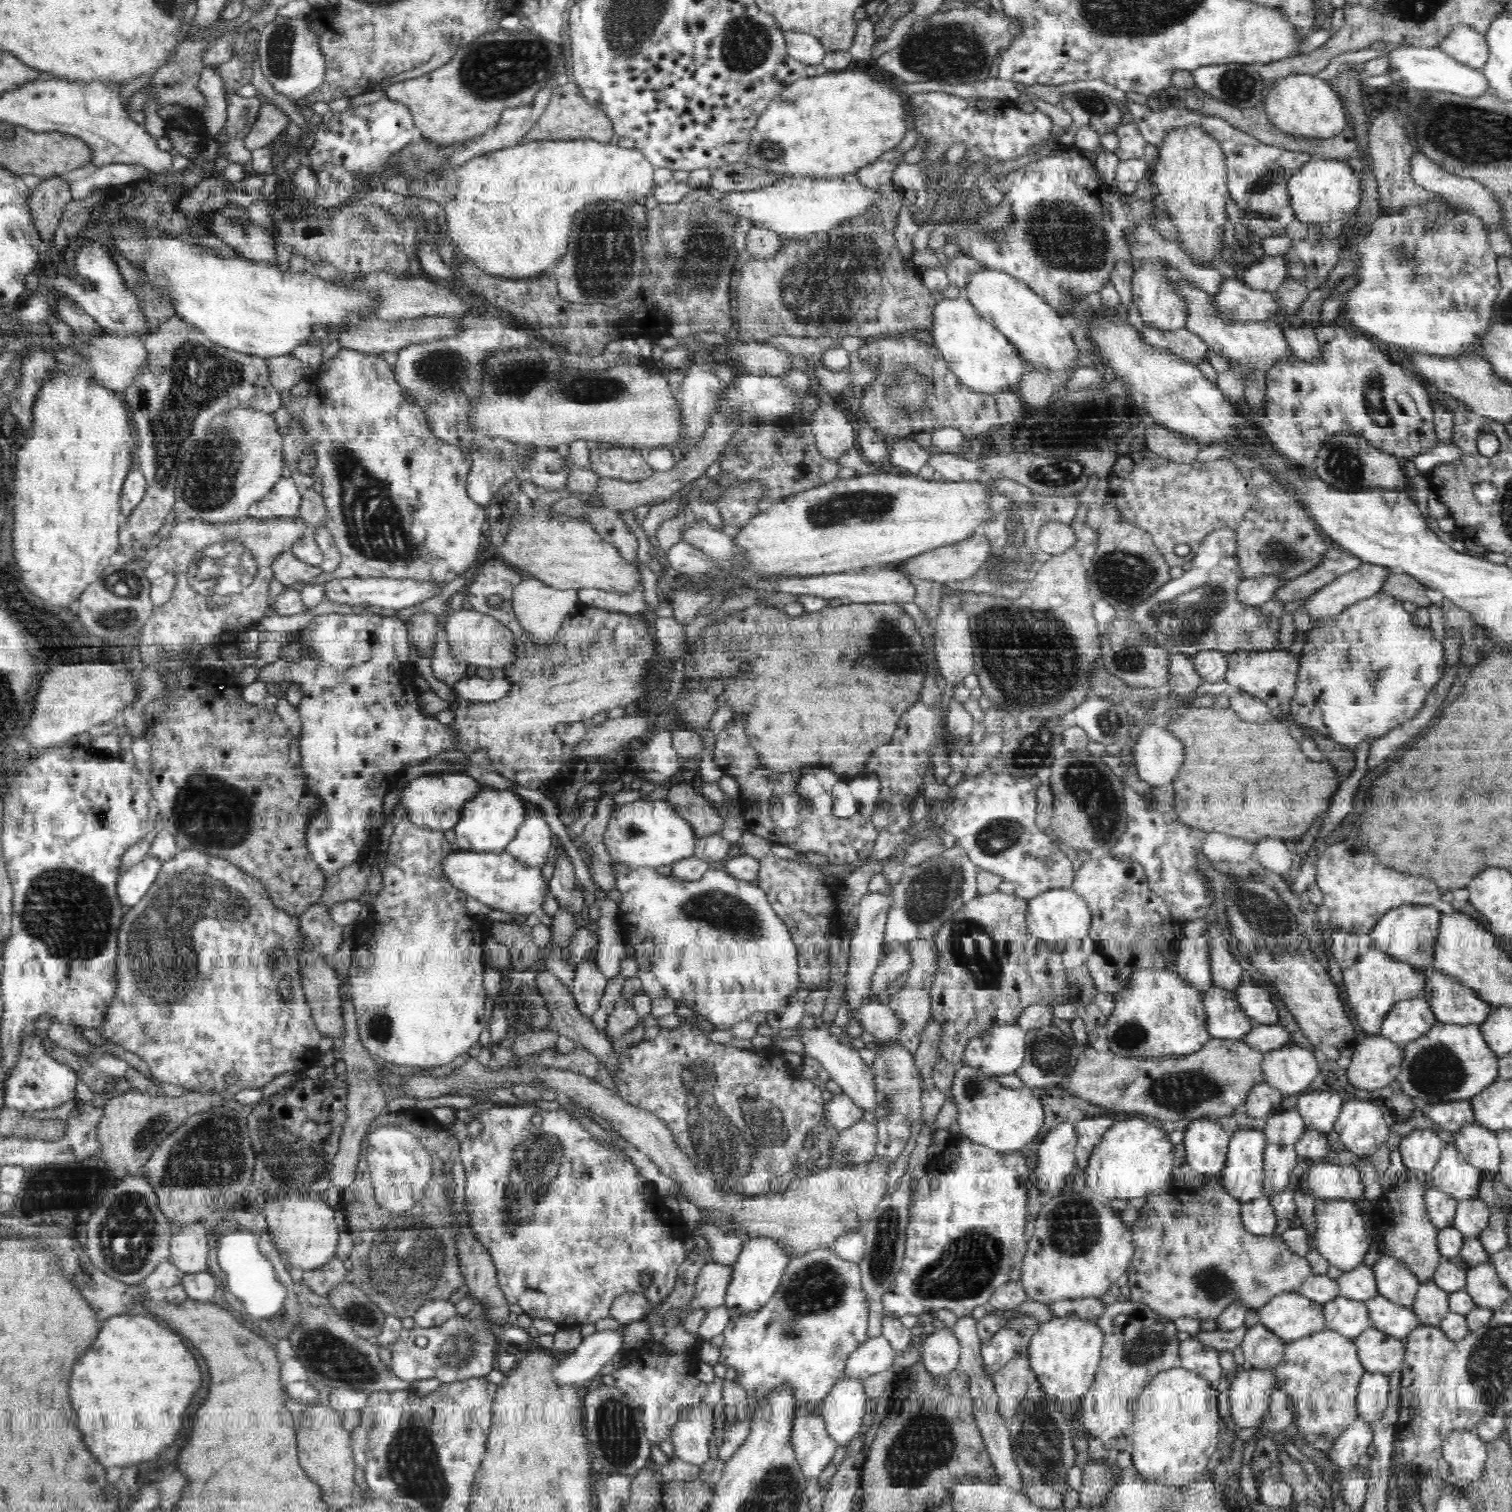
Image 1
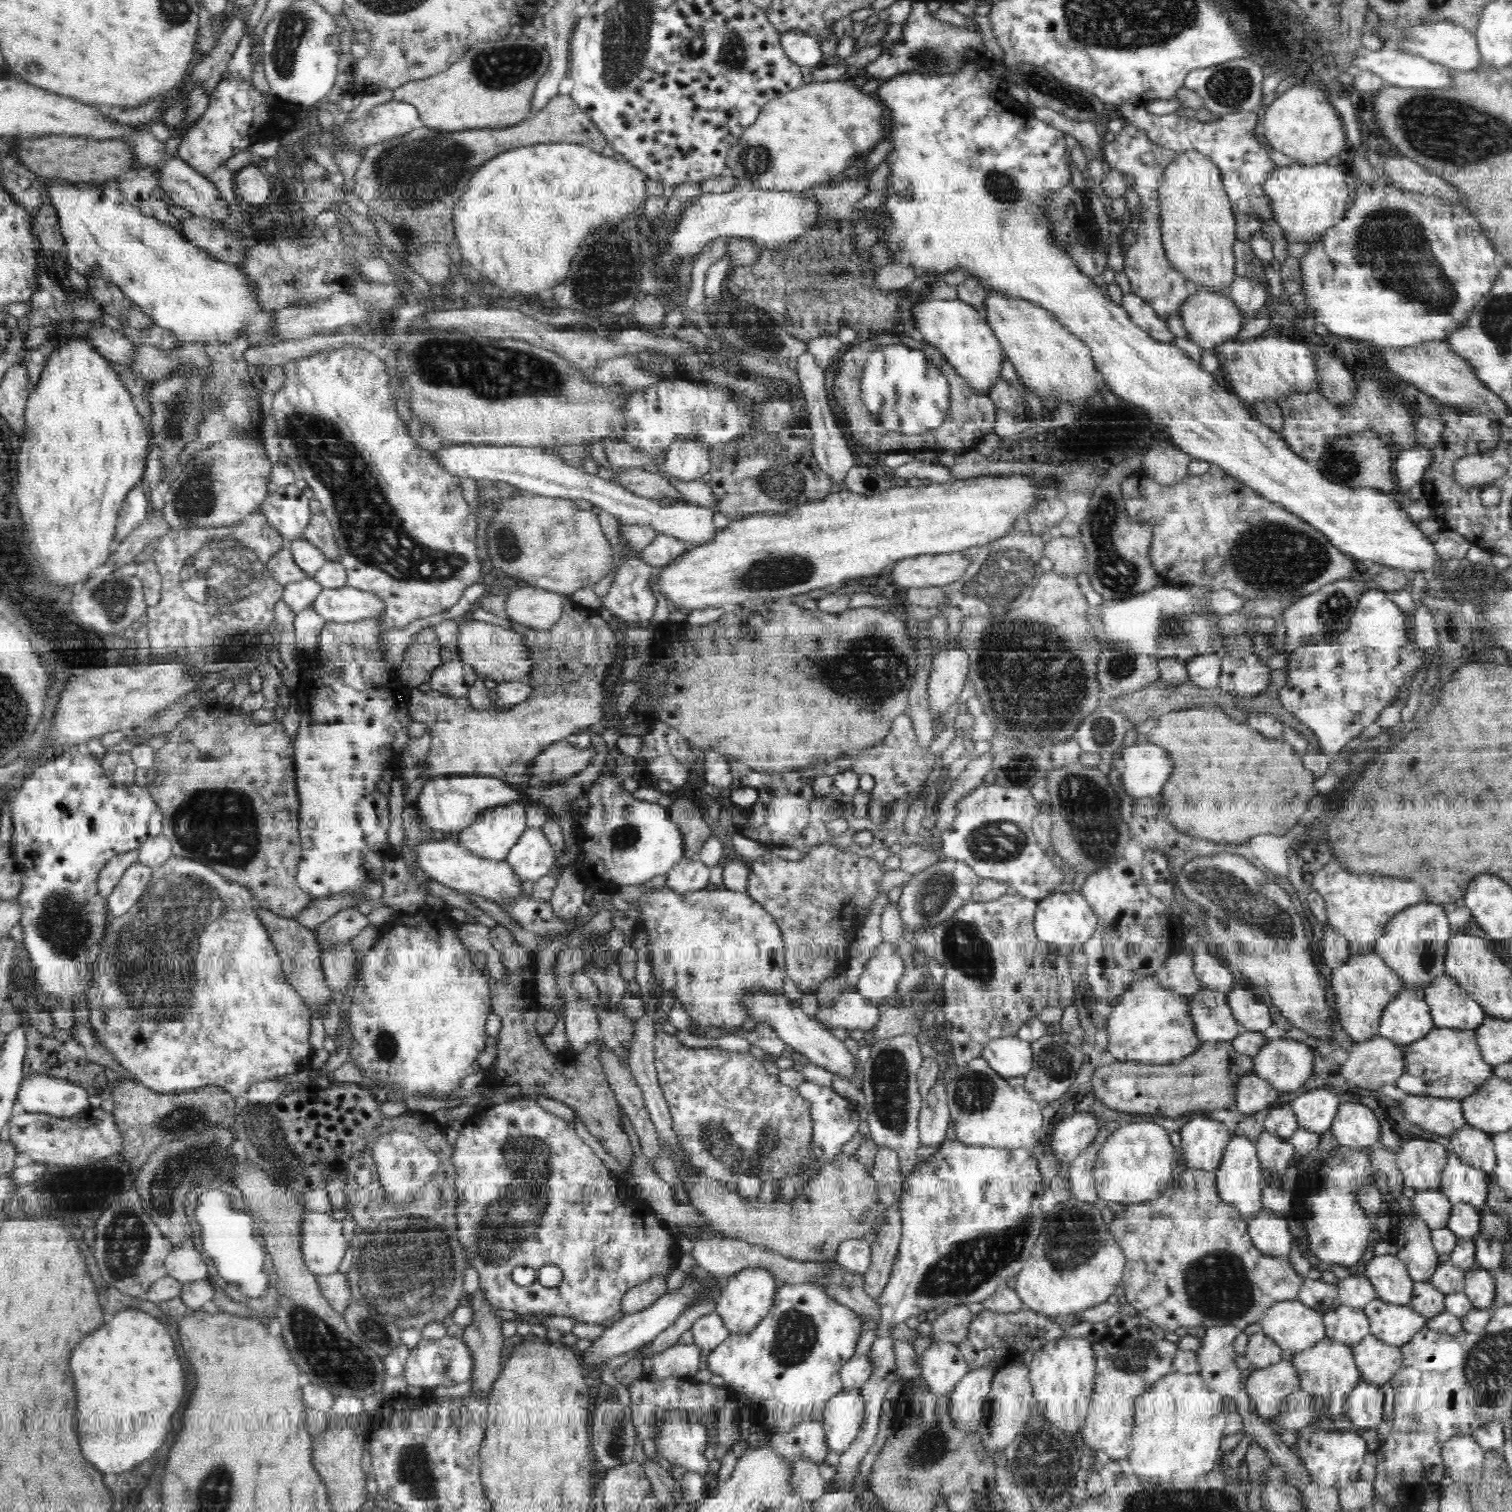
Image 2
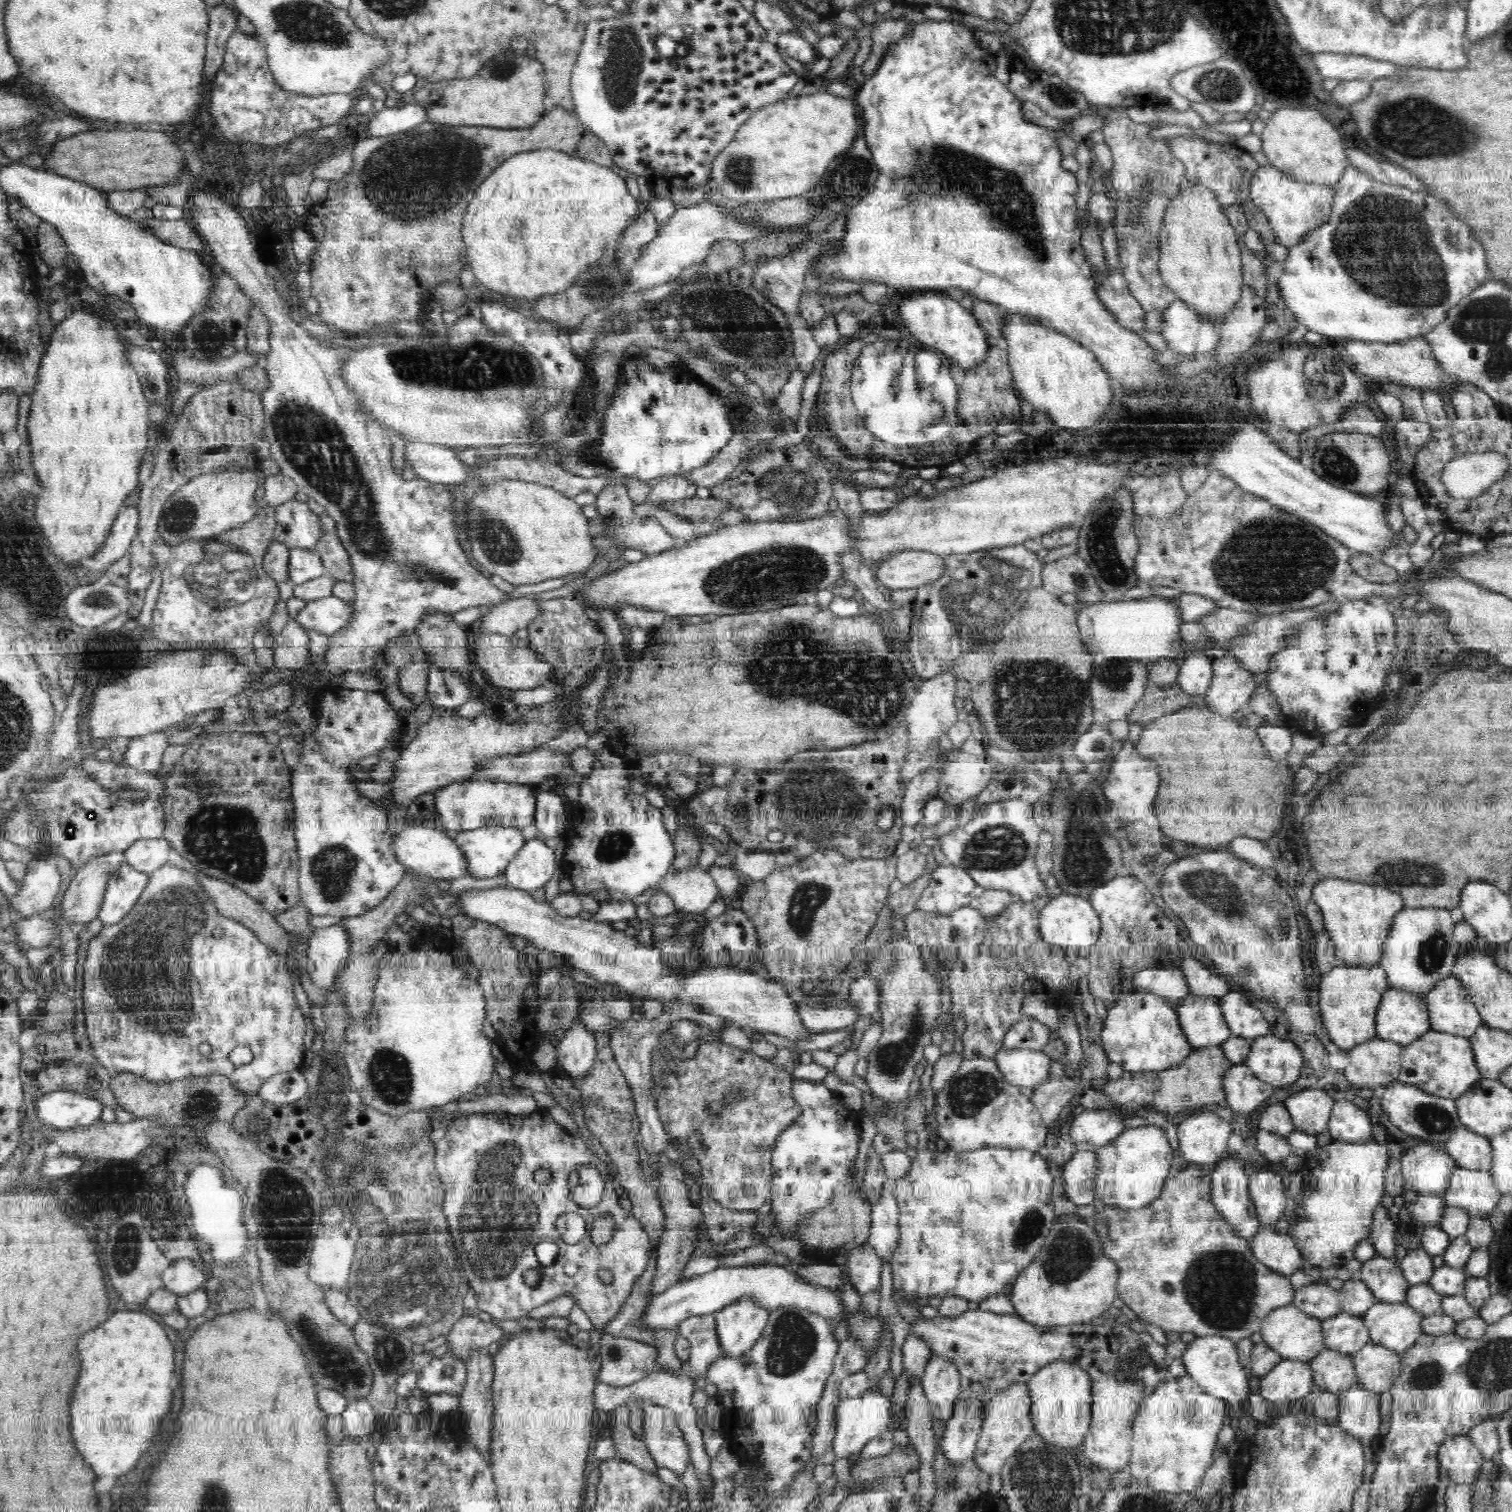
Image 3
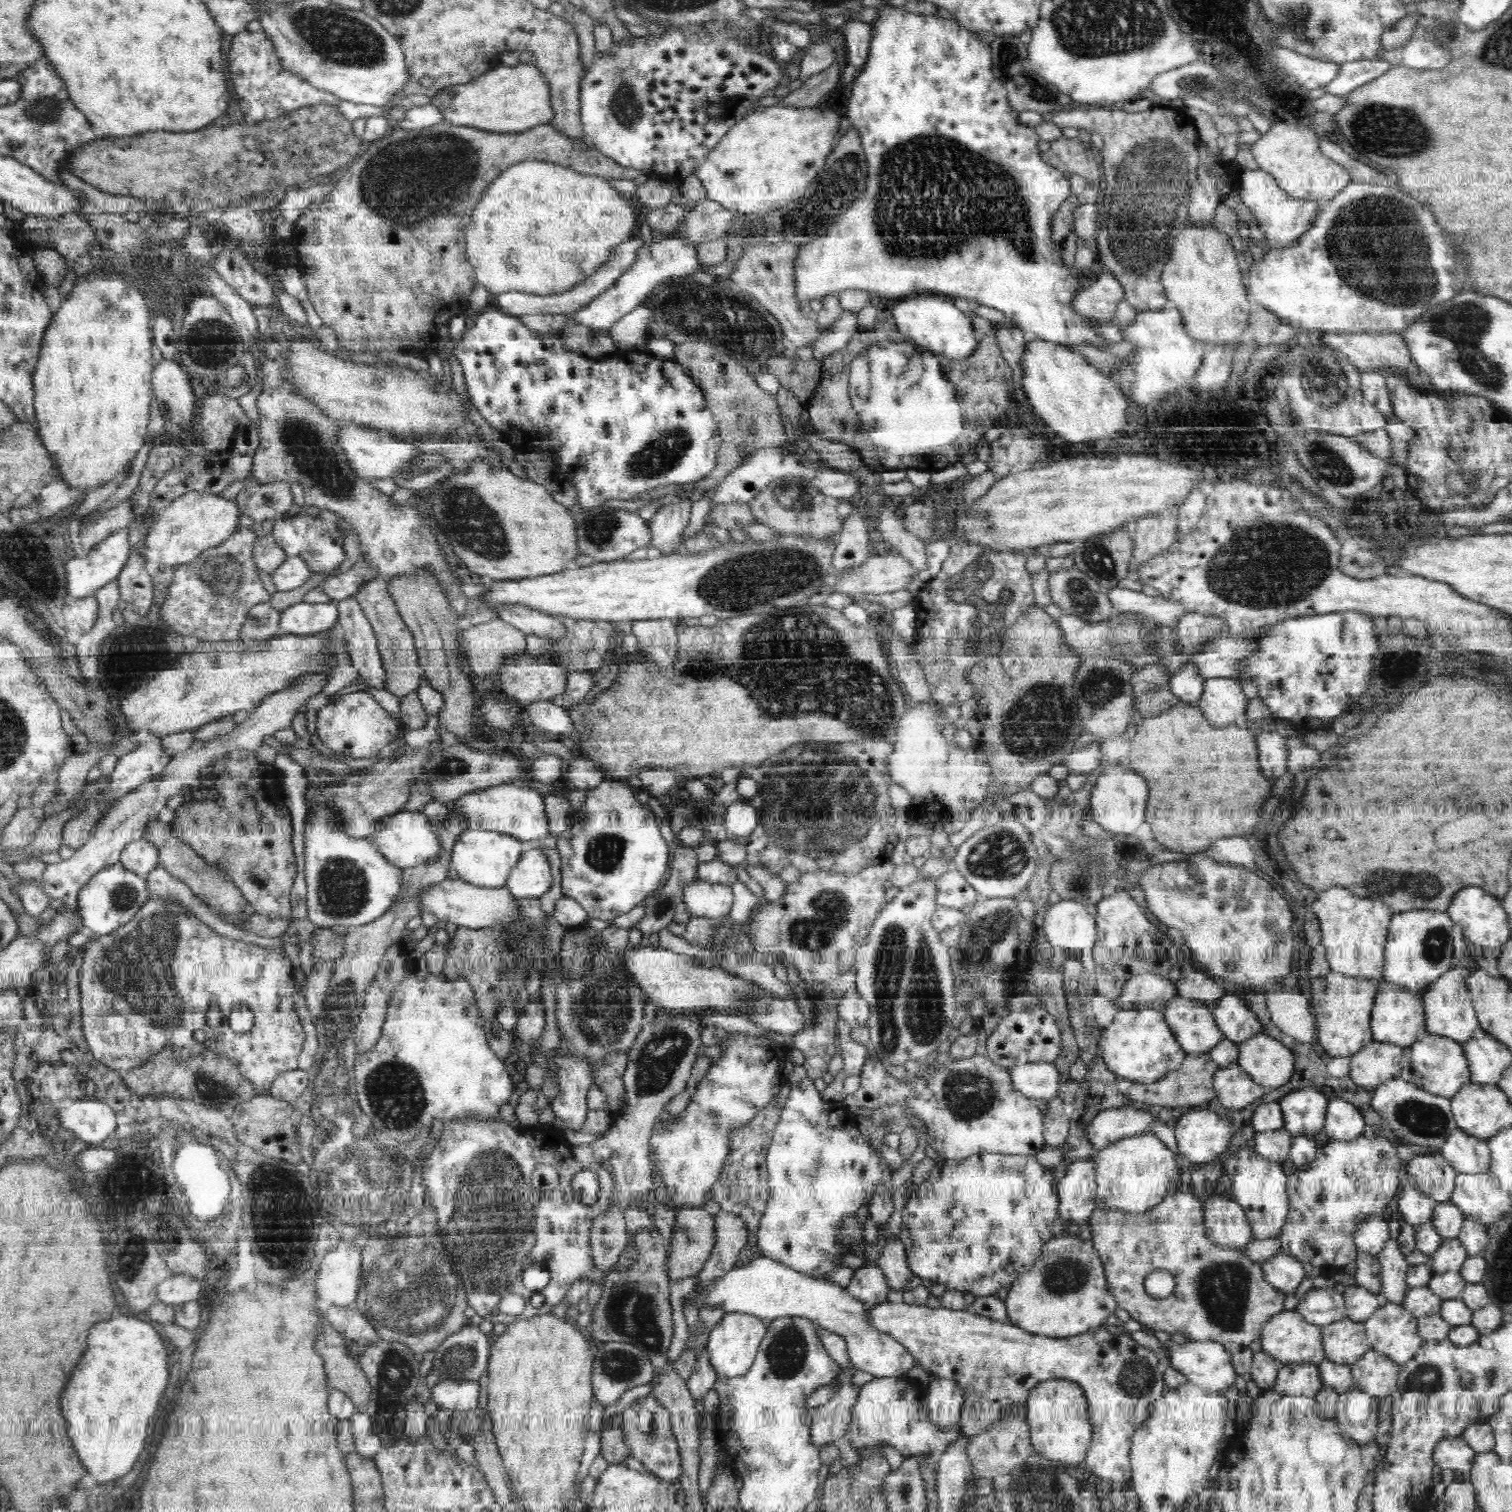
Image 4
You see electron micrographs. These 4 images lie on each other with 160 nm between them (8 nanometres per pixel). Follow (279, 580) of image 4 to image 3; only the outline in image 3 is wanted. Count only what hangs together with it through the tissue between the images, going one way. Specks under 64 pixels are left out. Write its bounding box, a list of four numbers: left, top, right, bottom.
[288,548,327,584]

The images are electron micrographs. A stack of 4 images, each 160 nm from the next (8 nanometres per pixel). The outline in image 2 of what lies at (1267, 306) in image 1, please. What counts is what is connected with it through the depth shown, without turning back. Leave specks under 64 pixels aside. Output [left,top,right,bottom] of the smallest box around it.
[1180,291,1246,350]

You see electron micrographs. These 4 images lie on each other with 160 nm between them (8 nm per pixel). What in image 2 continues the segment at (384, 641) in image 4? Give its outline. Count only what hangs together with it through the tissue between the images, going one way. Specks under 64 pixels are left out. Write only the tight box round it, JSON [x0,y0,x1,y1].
[303,513,340,562]

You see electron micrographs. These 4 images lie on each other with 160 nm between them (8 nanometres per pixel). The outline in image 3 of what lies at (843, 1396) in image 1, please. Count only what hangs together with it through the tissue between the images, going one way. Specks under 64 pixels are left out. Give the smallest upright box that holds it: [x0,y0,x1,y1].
[833,1390,907,1457]

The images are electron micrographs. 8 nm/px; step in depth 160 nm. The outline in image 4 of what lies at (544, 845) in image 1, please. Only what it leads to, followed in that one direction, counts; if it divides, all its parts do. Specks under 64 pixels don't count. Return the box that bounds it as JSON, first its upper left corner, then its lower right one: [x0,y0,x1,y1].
[506,848,552,899]

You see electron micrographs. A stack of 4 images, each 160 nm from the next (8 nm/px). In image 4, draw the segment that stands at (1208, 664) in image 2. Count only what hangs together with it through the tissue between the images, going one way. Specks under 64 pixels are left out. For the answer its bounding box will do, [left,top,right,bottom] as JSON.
[1168,662,1205,705]

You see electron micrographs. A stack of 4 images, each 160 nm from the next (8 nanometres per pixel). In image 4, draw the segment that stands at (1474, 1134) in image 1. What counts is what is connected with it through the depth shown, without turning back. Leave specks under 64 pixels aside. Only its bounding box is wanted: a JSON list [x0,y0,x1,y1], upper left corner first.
[1440,1129,1491,1174]

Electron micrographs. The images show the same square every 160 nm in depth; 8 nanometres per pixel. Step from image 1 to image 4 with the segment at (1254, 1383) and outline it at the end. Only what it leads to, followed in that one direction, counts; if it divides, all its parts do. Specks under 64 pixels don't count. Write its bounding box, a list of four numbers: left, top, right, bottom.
[1273,1363,1324,1398]

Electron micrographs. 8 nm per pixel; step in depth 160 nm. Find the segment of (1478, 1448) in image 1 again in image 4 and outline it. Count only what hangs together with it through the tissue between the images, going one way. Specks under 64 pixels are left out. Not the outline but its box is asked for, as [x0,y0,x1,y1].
[1432,1436,1477,1481]

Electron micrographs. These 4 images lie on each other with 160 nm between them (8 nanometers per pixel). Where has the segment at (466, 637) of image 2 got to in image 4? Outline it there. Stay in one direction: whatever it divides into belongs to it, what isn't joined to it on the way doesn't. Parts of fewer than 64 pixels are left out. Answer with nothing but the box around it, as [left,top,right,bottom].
[500,653,568,709]

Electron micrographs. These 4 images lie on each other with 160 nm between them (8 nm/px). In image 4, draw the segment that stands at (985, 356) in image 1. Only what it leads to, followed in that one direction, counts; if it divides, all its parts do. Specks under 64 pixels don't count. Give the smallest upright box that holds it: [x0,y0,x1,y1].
[892,295,977,359]

